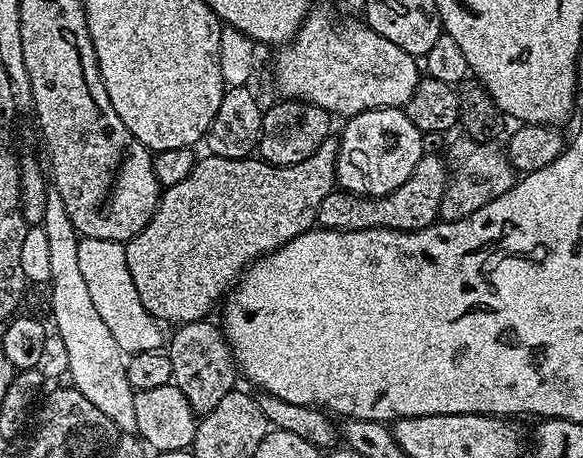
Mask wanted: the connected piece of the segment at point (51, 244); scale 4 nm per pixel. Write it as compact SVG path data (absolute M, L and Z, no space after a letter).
M49 186L45 197L45 211L40 222L41 229L44 229L46 239L46 253L48 255L48 271L52 275L50 283L50 311L54 327L60 337L61 343L66 351L66 365L72 379L71 384L90 403L95 404L104 415L108 415L114 421L115 428L126 435L137 434L136 427L136 405L135 392L131 383L128 382L126 371L126 359L116 339L112 336L112 331L104 319L100 318L100 313L96 310L96 305L92 302L92 295L88 292L88 283L84 280L84 275L80 273L79 263L79 234L72 221L68 218L67 208L64 207L60 193L54 186Z

